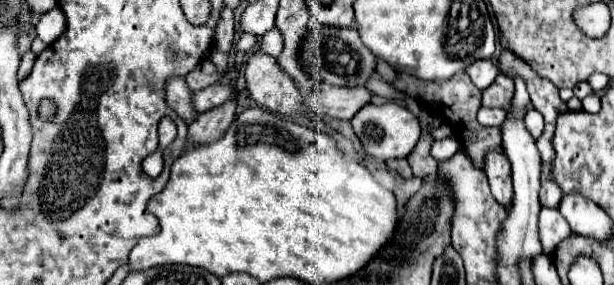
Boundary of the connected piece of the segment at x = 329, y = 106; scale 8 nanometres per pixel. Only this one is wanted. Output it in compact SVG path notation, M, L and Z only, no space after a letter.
M322 83L318 93L310 93L304 97L304 103L310 111L316 111L320 105L328 111L330 117L352 119L364 105L372 103L372 93L366 87L346 89Z

